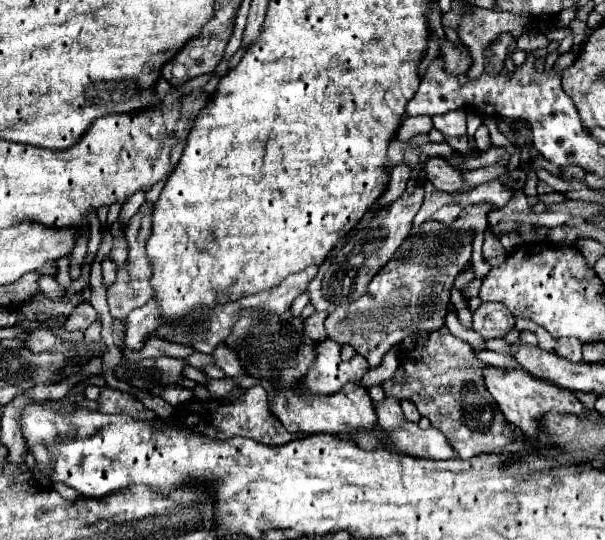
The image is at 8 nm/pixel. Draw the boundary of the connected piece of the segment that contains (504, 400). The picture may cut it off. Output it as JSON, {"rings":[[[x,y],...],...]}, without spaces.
{"rings":[[[486,366],[484,368],[484,384],[486,384],[486,390],[498,402],[506,420],[512,422],[514,426],[518,426],[526,436],[538,436],[540,434],[540,422],[538,420],[548,412],[556,410],[562,414],[576,414],[576,416],[584,414],[582,402],[570,390],[548,384],[544,380],[536,380],[534,376],[530,376],[522,368],[504,370],[504,368],[496,368],[496,366]]]}

